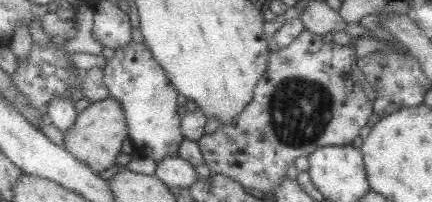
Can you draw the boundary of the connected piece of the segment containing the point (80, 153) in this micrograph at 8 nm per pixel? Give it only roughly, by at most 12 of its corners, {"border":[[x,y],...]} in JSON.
{"border":[[92,102],[64,147],[96,172],[117,164],[128,136],[122,104]]}

